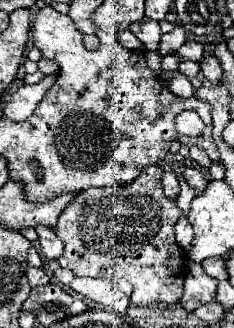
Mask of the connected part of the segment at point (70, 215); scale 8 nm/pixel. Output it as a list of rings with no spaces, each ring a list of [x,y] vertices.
[[[158,165],[144,167],[136,181],[130,185],[110,185],[98,189],[84,189],[82,193],[74,195],[72,203],[62,211],[58,223],[54,225],[54,233],[64,243],[64,253],[60,265],[74,271],[76,277],[106,277],[116,281],[124,277],[132,287],[132,303],[134,305],[148,305],[148,303],[178,303],[182,295],[186,267],[186,255],[176,245],[174,225],[180,217],[180,209],[176,199],[166,197],[162,189],[162,169]]]

